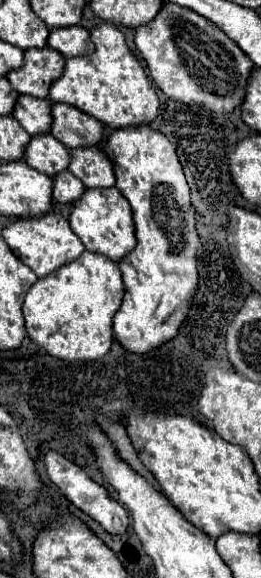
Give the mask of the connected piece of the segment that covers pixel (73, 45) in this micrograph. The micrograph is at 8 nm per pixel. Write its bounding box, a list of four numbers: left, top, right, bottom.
[47,26,91,58]

